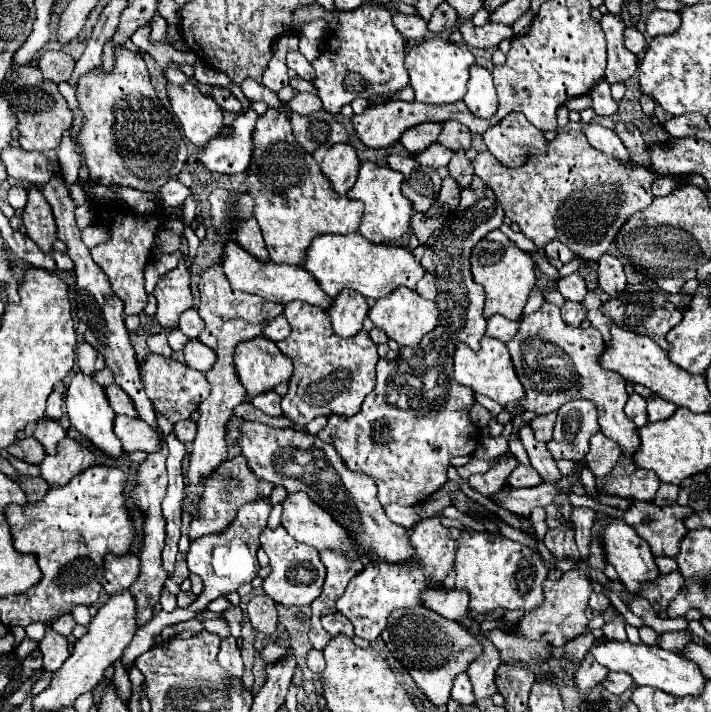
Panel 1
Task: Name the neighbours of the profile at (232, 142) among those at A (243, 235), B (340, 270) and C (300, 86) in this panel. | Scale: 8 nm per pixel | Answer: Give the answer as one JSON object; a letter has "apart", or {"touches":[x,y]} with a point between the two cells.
{"A":"apart","B":"apart","C":"apart"}

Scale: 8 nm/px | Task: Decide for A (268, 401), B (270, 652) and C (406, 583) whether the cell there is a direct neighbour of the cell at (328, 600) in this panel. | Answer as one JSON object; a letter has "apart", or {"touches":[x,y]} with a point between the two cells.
{"A":"apart","B":"apart","C":{"touches":[348,583]}}

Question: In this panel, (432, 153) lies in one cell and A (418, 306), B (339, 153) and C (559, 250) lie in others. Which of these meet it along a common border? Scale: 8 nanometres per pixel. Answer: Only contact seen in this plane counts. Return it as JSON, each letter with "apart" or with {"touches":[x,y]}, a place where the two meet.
{"A":"apart","B":"apart","C":"apart"}

